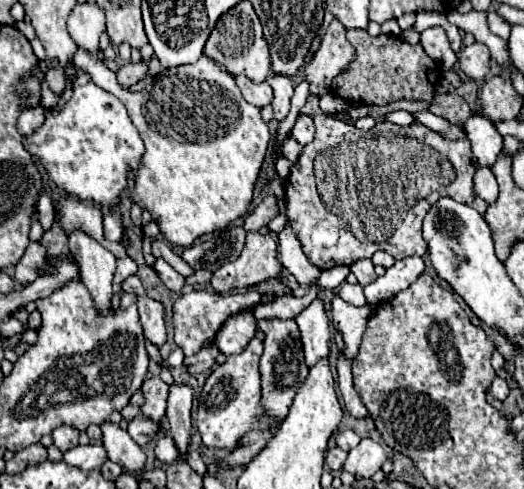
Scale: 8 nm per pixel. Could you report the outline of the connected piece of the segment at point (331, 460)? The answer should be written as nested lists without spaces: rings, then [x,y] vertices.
[[[338,446],[336,448],[330,448],[328,452],[326,452],[326,466],[332,470],[332,472],[338,472],[338,470],[342,470],[342,466],[344,466],[344,462],[346,462],[346,452],[344,450],[340,450]]]

